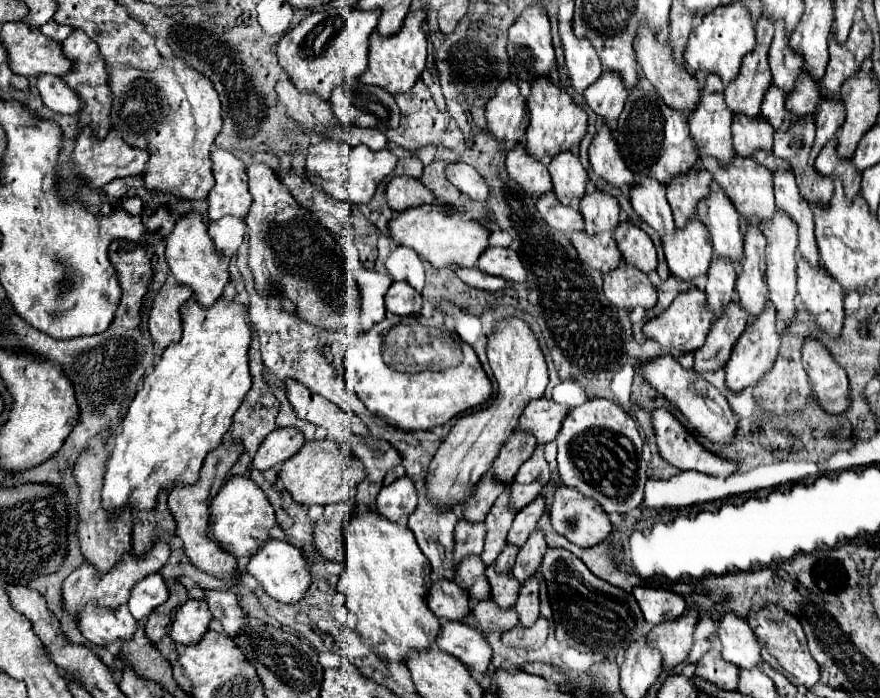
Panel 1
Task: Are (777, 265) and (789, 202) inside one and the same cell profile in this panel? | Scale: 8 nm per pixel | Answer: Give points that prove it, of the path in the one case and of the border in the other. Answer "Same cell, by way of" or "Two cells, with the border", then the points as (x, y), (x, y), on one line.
Two cells, with the border (777, 210), (781, 210), (784, 214), (786, 214), (786, 216), (789, 216), (796, 223), (798, 233), (798, 258)

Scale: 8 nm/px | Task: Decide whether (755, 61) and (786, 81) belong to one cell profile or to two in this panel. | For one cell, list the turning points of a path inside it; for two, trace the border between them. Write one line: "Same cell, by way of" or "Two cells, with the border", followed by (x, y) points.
Two cells, with the border (771, 85), (771, 72), (767, 57), (770, 49), (770, 44), (773, 40), (775, 23)

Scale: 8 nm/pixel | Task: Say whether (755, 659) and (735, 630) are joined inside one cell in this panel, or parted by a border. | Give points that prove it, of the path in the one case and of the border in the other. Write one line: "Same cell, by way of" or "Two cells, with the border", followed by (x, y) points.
Same cell, by way of (739, 645)

